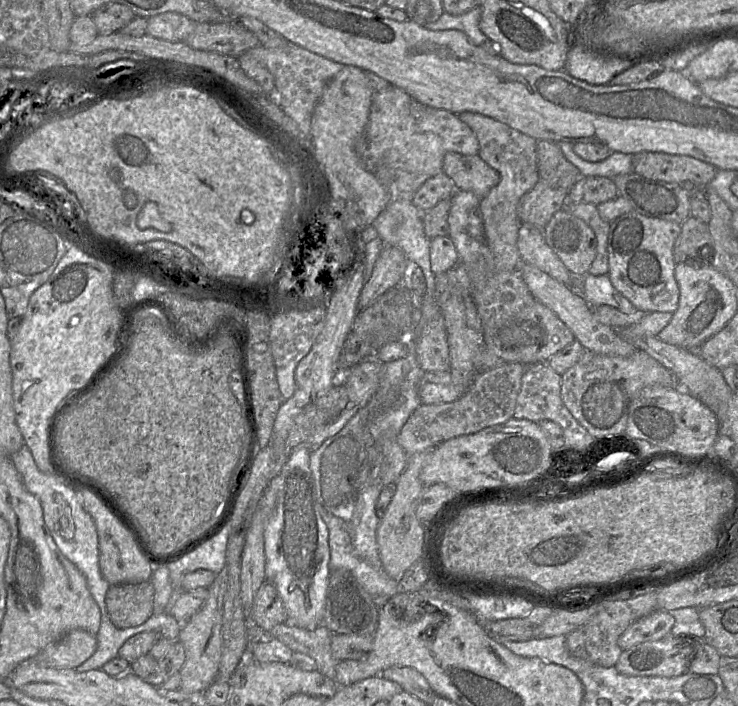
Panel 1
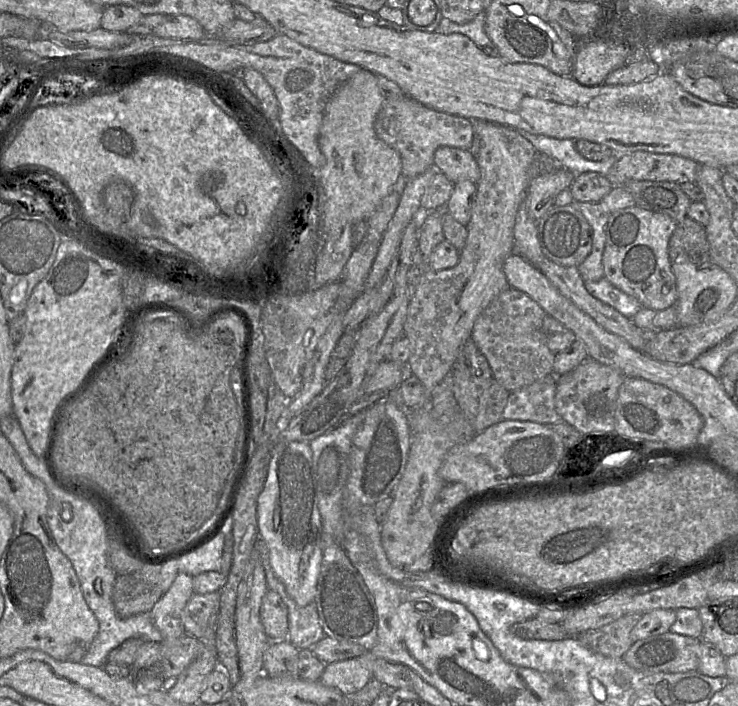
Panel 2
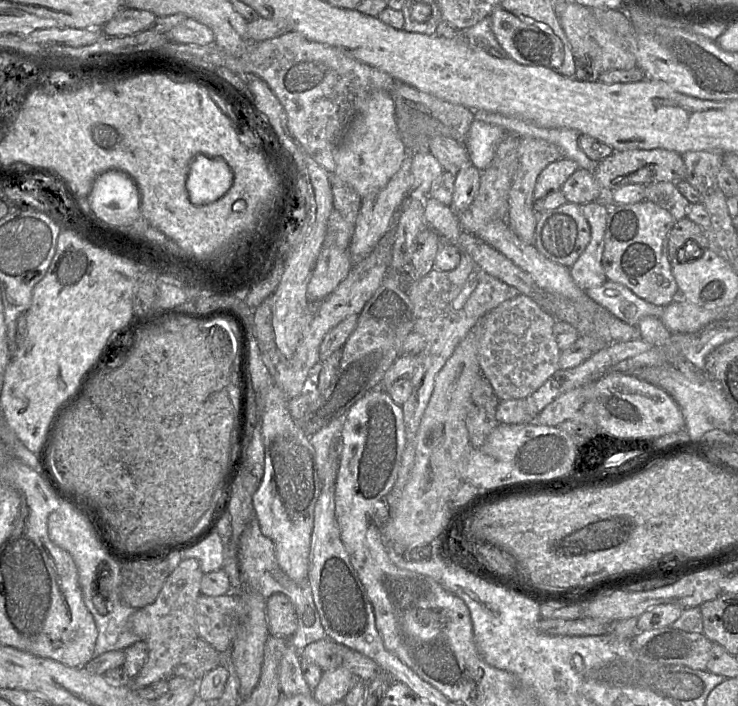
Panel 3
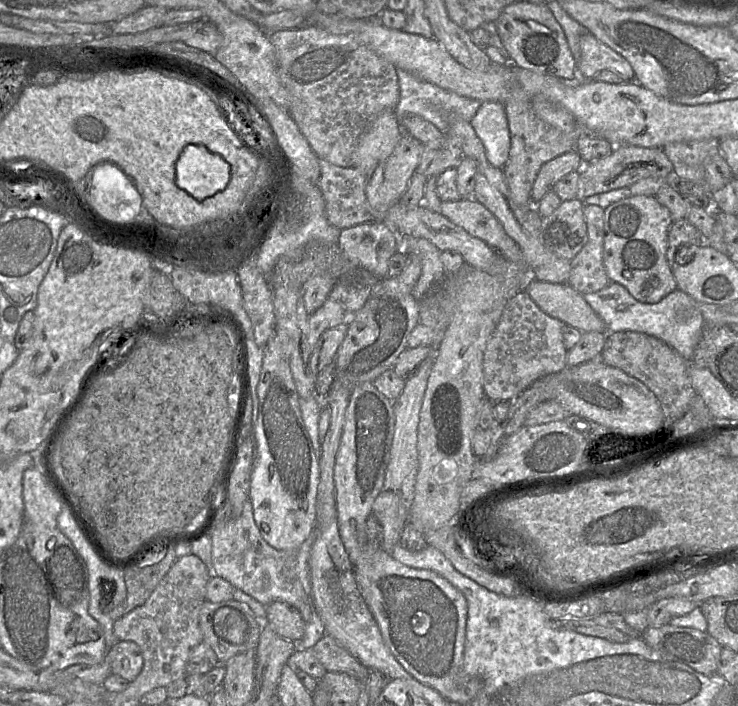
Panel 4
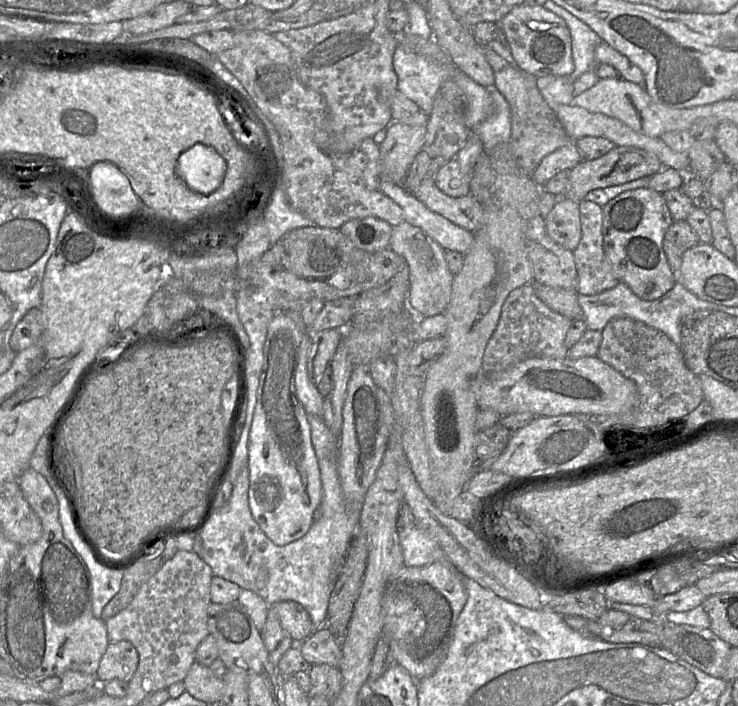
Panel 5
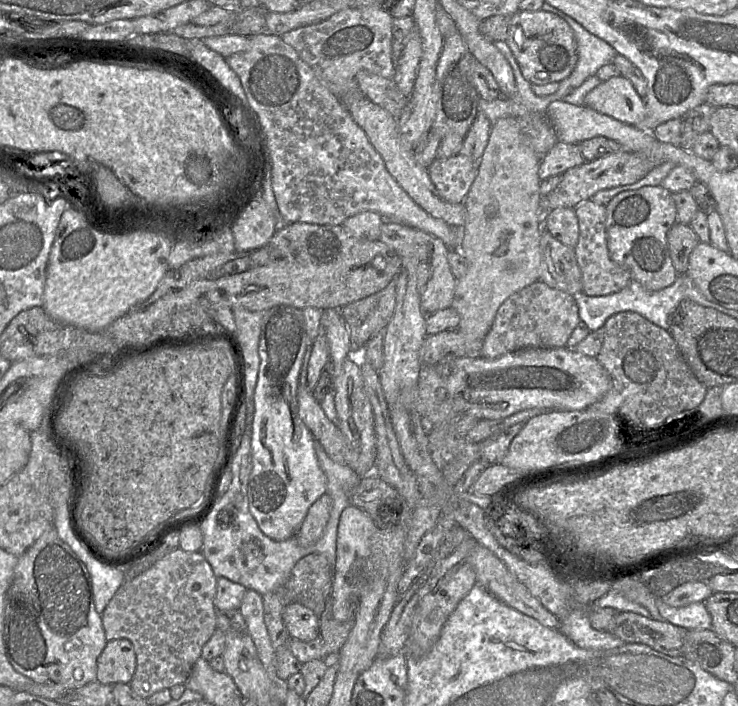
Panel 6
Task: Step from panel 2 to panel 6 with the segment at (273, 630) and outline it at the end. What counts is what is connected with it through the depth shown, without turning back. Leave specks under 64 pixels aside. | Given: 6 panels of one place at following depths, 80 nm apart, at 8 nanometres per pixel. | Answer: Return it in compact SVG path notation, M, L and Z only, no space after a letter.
M300 603L287 605L282 618L291 639L308 642L320 636L320 616Z

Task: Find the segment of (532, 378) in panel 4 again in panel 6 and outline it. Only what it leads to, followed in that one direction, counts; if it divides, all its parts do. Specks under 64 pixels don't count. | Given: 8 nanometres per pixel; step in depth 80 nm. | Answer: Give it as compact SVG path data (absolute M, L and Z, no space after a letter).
M534 282L508 297L498 308L493 324L484 338L481 356L493 360L527 348L566 347L572 331L579 323L578 307L572 295Z

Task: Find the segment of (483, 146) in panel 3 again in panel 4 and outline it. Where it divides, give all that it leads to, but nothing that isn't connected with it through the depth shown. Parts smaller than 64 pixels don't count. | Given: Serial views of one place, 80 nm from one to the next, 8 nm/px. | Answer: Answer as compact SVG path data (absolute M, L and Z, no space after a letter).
M482 102L471 125L484 146L489 163L502 168L510 151L510 132L503 102Z

